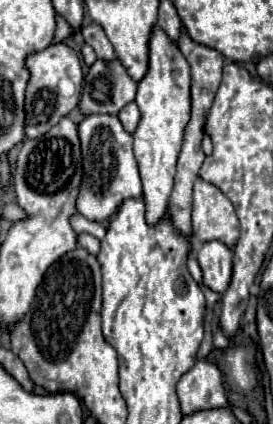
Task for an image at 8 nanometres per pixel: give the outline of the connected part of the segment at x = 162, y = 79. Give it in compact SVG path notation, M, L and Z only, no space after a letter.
M161 28L153 30L149 42L149 72L139 82L135 104L141 110L139 126L133 134L135 138L135 160L139 166L139 176L143 182L143 200L145 200L145 220L155 226L165 218L169 194L173 190L175 164L181 152L185 126L191 118L191 74L189 64L177 44L173 44Z

